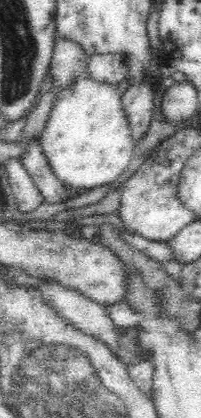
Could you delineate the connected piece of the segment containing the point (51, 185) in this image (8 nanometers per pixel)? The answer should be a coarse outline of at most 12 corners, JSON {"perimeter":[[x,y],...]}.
{"perimeter":[[39,137],[20,157],[48,203],[69,201],[70,192],[50,168]]}

